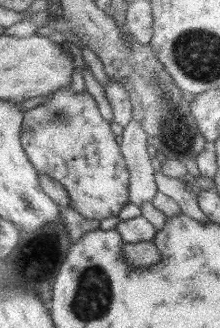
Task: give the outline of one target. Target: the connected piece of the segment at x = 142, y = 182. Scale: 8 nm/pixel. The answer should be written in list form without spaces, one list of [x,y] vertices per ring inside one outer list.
[[[134,119],[123,127],[121,153],[129,173],[129,202],[141,207],[159,191],[155,184],[157,164],[148,155],[146,132]]]

